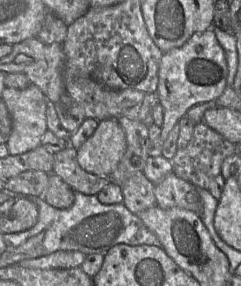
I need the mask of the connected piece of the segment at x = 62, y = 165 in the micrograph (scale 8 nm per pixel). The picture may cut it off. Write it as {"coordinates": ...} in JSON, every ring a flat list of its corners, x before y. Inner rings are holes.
{"coordinates":[[68,144,63,150,54,154,52,173,60,177,74,192,95,195,110,183,107,176,86,172,80,167,76,150]]}

